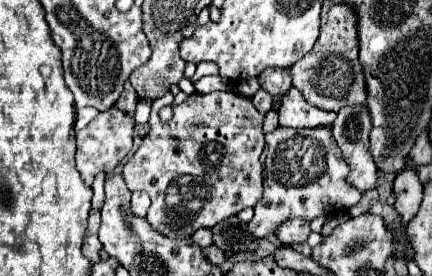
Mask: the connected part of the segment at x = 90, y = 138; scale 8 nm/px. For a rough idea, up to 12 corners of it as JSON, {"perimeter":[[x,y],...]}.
{"perimeter":[[112,107],[76,131],[86,185],[132,149],[136,121]]}

